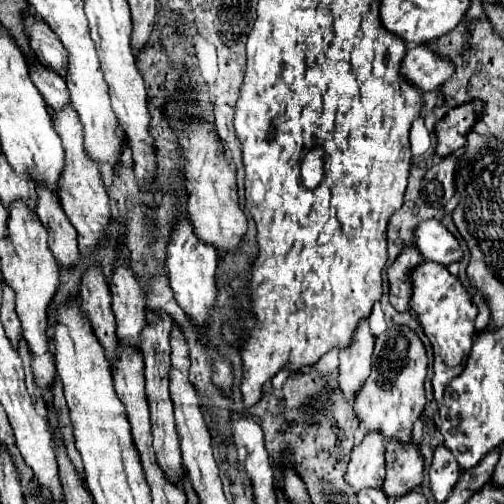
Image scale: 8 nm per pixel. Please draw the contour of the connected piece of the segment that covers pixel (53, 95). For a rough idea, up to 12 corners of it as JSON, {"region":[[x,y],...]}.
{"region":[[44,66],[30,70],[32,82],[52,110],[70,104],[64,78]]}

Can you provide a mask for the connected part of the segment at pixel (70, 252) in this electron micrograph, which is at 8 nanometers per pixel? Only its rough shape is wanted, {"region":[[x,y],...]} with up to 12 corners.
{"region":[[40,190],[36,214],[48,246],[62,268],[80,260],[76,230],[60,202]]}

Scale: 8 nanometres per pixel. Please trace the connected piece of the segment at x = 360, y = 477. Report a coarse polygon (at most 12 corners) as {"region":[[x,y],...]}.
{"region":[[372,430],[354,446],[346,482],[380,486],[386,440]]}

